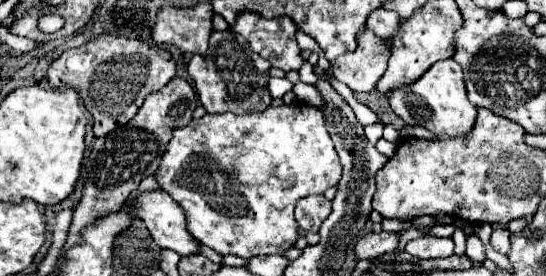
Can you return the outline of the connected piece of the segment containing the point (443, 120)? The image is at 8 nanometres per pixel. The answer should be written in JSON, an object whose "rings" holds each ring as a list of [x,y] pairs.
{"rings":[[[454,58],[440,60],[424,74],[424,78],[418,78],[412,86],[394,90],[390,94],[390,106],[406,124],[422,126],[436,136],[466,136],[474,128],[478,108],[470,104],[462,76],[462,66],[454,62]]]}

